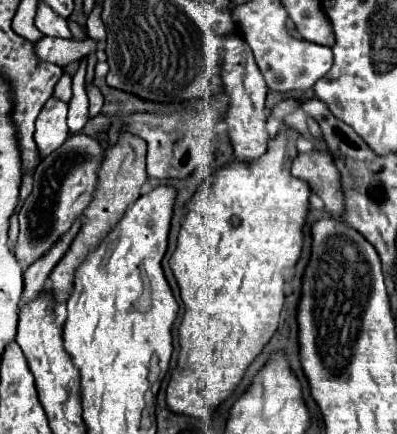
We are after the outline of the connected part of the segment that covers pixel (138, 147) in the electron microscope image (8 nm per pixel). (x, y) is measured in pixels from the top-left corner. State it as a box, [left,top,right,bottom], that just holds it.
[49,131,147,305]

